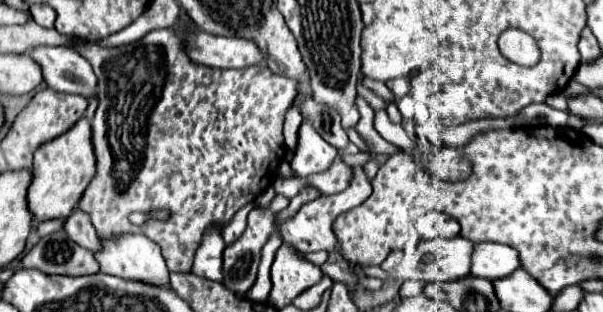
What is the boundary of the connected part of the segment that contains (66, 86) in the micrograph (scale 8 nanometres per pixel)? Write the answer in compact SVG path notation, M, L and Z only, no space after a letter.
M34 47L28 55L42 65L48 87L86 99L96 97L96 75L80 53L68 47Z

